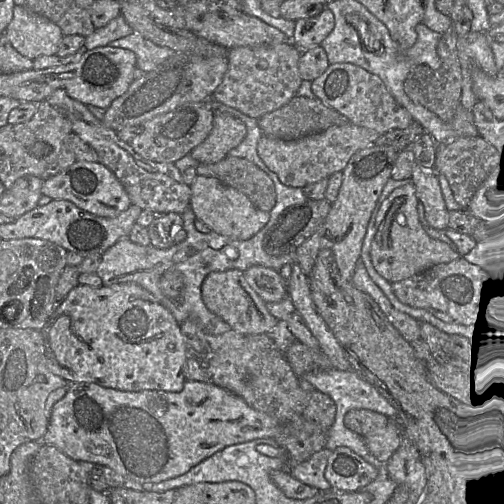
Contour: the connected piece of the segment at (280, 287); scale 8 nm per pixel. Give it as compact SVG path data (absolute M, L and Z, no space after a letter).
M254 265L244 271L244 276L265 303L279 302L288 296L287 282L275 269Z

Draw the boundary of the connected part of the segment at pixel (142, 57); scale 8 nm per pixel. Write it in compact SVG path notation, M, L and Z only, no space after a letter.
M134 32L124 38L112 41L108 46L132 51L136 55L137 69L144 72L154 70L161 63L176 53L168 47L156 45L137 32Z

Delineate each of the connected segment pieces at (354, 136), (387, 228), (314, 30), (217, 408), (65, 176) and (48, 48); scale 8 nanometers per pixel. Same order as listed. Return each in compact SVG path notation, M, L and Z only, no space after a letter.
M347 123L291 141L262 135L258 141L257 153L284 185L303 188L324 178L329 178L336 172L343 172L356 152L375 145L375 141L380 136L381 134L374 130Z
M412 184L396 188L383 202L376 218L376 234L371 246L371 260L375 270L390 283L419 275L431 267L450 263L461 256L445 242L431 238L418 216L419 200Z
M326 7L317 16L302 18L295 22L295 32L291 42L299 50L308 50L321 45L335 26L334 14Z
M186 380L181 392L144 390L126 392L95 383L68 383L65 396L49 416L42 444L51 445L75 461L107 466L140 484L157 484L187 473L216 452L259 438L285 434L285 422L250 407L241 397L214 384Z
M75 161L61 172L43 180L42 194L52 199L68 200L93 215L112 218L131 205L130 198L115 174L101 162Z
M18 5L5 33L14 49L31 60L56 55L63 38L57 24Z

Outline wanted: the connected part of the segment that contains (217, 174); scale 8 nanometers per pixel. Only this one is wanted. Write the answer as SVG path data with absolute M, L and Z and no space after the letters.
M226 156L211 164L199 164L197 175L218 179L245 194L259 210L270 212L276 203L276 189L269 175L253 162Z

